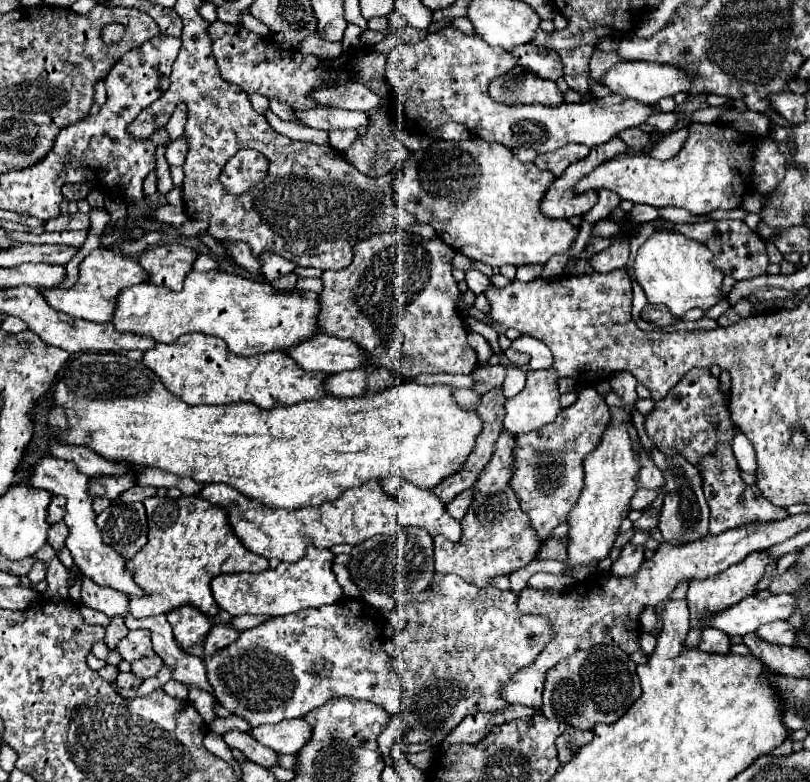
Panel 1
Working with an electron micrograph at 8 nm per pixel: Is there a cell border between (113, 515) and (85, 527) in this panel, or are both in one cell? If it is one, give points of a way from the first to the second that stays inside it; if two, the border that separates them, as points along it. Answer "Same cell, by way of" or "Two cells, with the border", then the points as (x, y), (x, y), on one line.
Two cells, with the border (96, 515), (95, 523), (101, 530), (102, 540), (110, 548), (117, 551), (119, 555), (122, 555), (126, 561)

